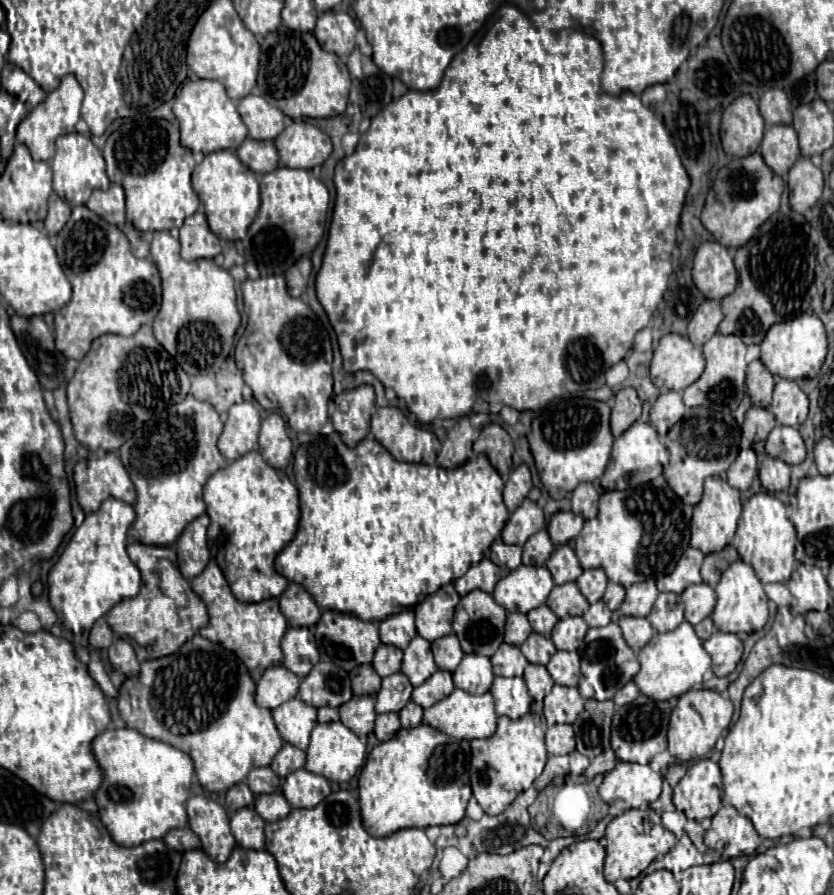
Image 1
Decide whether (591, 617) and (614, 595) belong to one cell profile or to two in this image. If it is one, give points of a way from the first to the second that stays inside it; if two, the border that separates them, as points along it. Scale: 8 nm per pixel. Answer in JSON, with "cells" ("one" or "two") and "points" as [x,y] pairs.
{"cells":"two","points":[[603,599],[603,601],[606,603],[606,606],[608,606],[608,608],[615,613]]}

